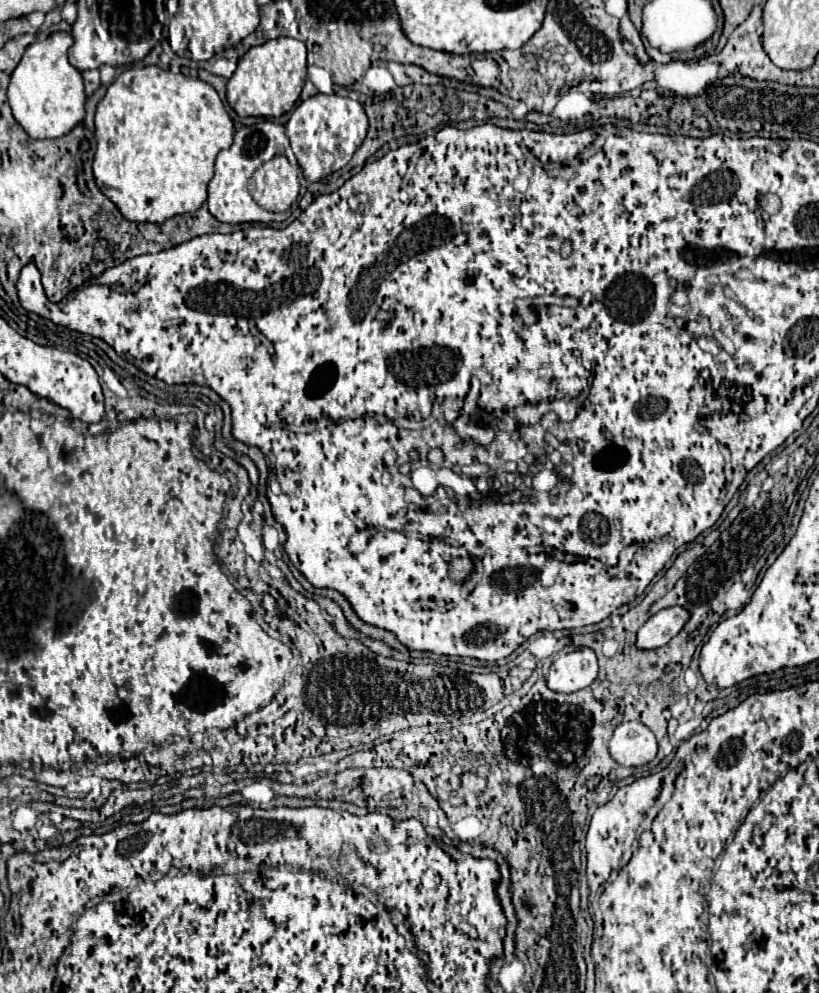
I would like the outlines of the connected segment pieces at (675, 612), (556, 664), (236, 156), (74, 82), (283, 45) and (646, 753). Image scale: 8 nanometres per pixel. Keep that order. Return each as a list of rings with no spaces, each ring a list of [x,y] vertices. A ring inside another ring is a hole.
[[[670,606],[656,612],[640,630],[638,630],[638,648],[650,650],[668,644],[688,622],[690,612],[682,606]]]
[[[566,646],[558,652],[548,672],[548,688],[554,692],[576,692],[590,686],[598,676],[598,660],[592,648]]]
[[[260,120],[252,126],[240,128],[234,134],[234,144],[226,150],[220,150],[216,156],[216,170],[214,170],[214,178],[208,184],[208,200],[206,200],[210,214],[226,224],[246,224],[246,222],[248,224],[252,224],[252,222],[270,224],[270,222],[286,220],[292,214],[292,210],[282,212],[282,214],[272,214],[272,212],[260,208],[248,192],[250,176],[256,172],[256,168],[262,166],[262,162],[268,162],[276,154],[284,154],[286,158],[290,158],[290,162],[296,162],[282,124],[276,124],[272,120]]]
[[[54,32],[46,40],[30,44],[10,76],[8,102],[16,122],[30,138],[60,138],[84,120],[86,94],[82,74],[68,62],[72,42],[68,32]]]
[[[274,38],[250,48],[240,60],[238,68],[228,80],[226,100],[238,116],[266,116],[278,118],[292,110],[306,80],[306,46],[294,38]]]
[[[622,722],[610,738],[610,756],[622,766],[644,766],[656,756],[656,738],[642,722]]]

